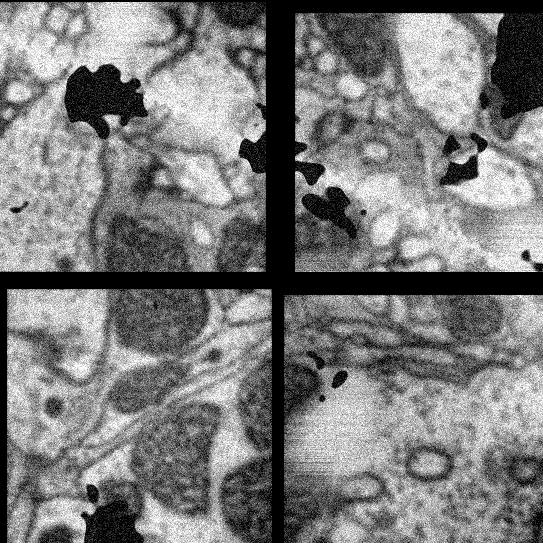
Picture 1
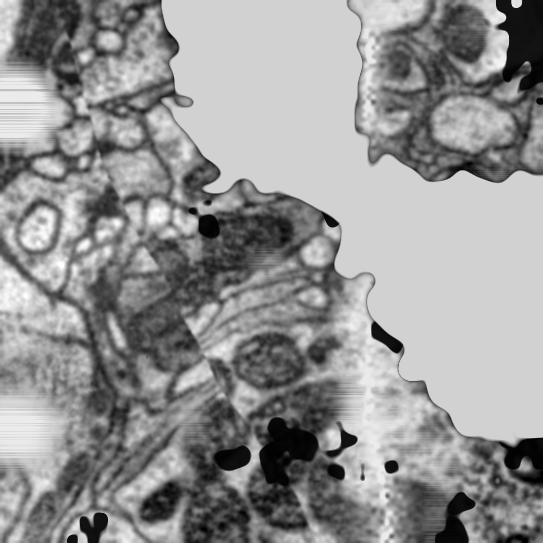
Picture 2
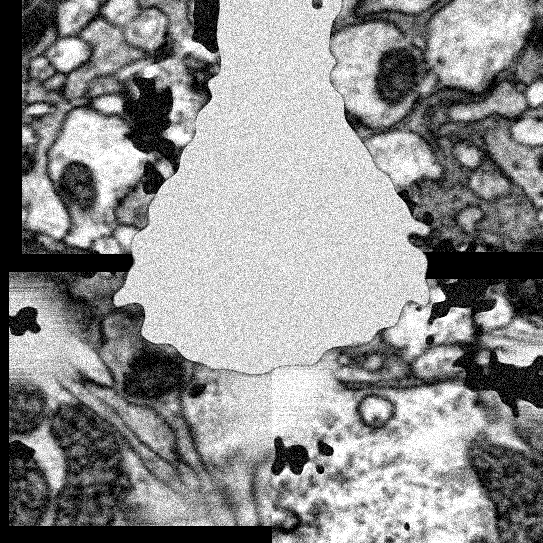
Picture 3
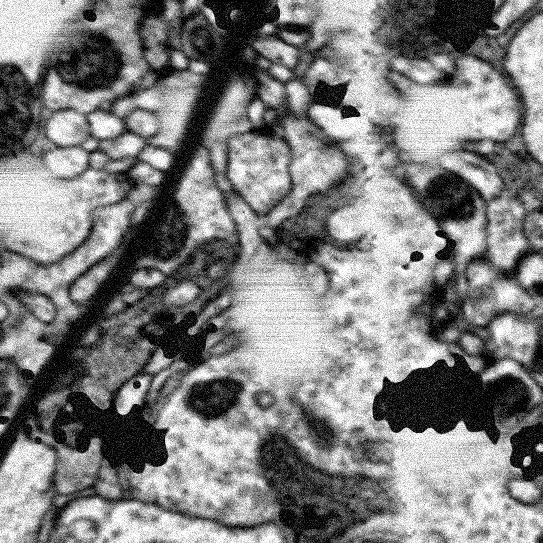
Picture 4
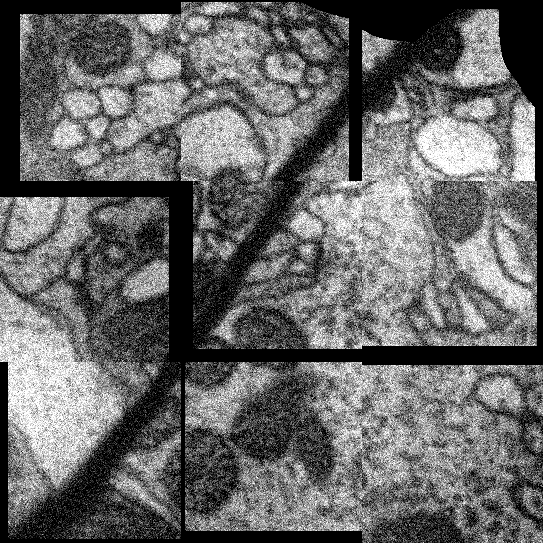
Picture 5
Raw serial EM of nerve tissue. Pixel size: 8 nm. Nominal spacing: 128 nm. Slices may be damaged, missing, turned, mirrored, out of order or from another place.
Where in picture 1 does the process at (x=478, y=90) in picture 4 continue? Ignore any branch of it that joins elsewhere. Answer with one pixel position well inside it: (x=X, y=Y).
(x=483, y=177)

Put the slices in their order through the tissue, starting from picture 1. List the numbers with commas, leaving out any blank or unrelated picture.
1, 3, 2, 5, 4

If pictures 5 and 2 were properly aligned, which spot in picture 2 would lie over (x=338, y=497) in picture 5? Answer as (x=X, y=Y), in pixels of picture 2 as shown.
(x=341, y=514)

